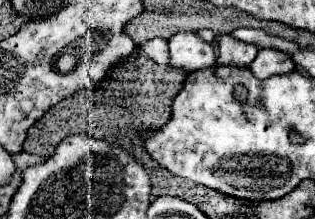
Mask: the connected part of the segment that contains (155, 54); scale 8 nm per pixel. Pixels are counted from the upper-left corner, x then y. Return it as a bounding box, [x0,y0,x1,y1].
[142,39,170,65]

